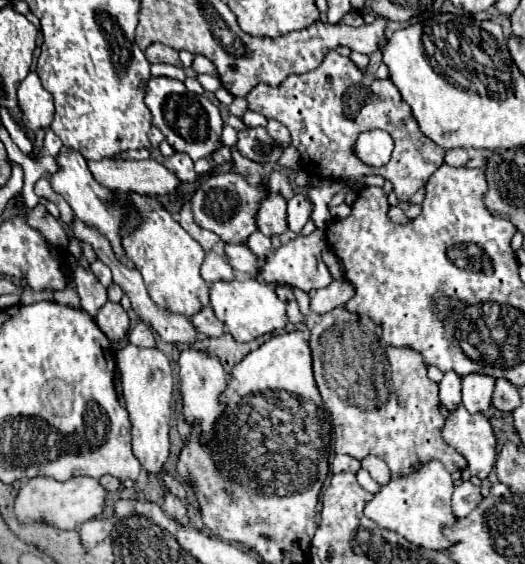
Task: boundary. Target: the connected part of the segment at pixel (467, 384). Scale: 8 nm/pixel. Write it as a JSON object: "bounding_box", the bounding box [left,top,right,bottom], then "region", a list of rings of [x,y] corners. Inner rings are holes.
{"bounding_box":[462,374,496,414],"region":[[[468,374],[462,378],[462,404],[470,414],[486,412],[492,406],[496,380],[486,374]]]}

